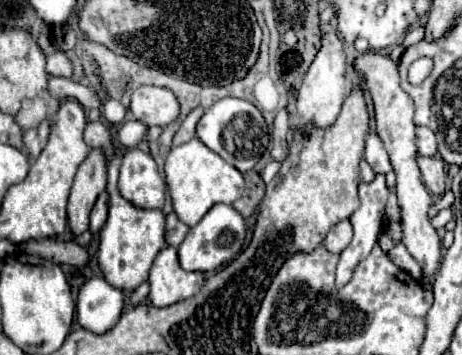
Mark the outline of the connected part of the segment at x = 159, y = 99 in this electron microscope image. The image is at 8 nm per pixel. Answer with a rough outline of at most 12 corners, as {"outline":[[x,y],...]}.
{"outline":[[140,86],[132,92],[130,114],[146,126],[178,118],[168,88]]}

